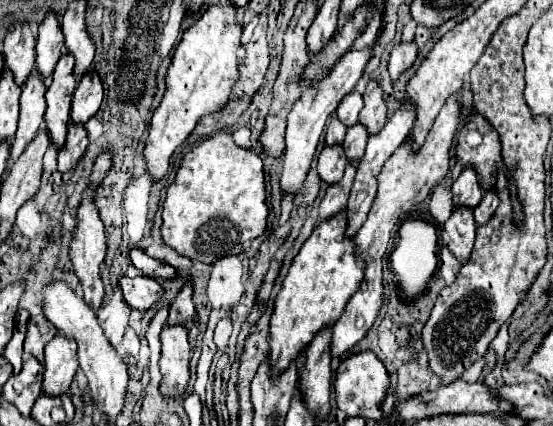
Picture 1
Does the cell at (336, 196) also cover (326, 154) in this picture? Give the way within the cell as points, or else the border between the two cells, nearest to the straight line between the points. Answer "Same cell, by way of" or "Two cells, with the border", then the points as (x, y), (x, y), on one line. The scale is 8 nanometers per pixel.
Two cells, with the border (329, 185), (338, 184), (343, 179), (346, 167), (349, 164)

